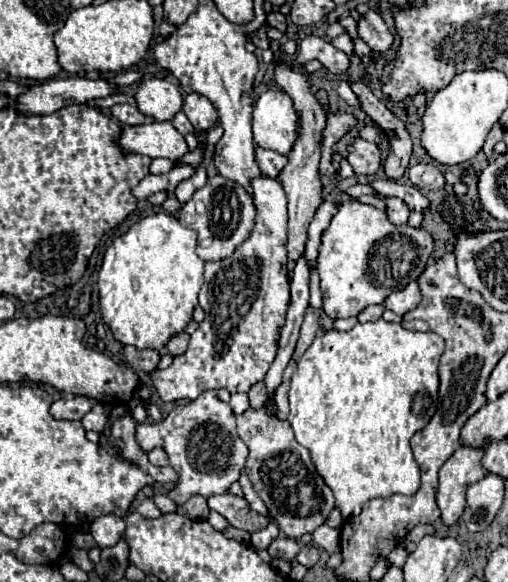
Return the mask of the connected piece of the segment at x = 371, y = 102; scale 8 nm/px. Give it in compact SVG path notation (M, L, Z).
M356 80L350 82L354 94L360 100L360 108L386 132L388 138L388 154L384 160L384 172L390 180L400 180L408 168L408 160L412 156L412 140L406 130L406 124L392 114L366 86L366 82Z

